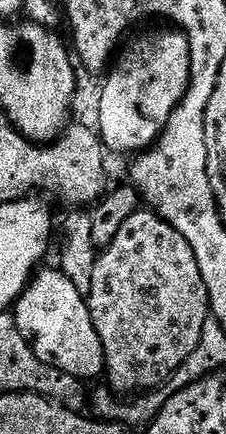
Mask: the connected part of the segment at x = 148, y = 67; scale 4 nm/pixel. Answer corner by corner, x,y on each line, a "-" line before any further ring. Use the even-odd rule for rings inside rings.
168,28
149,32
120,51
99,98
99,128
108,151
137,154
150,148
169,123
171,112
189,86
190,44
185,34

